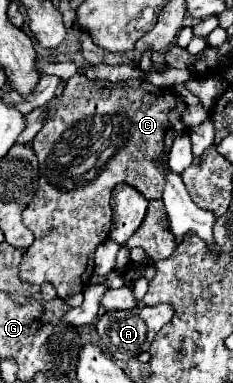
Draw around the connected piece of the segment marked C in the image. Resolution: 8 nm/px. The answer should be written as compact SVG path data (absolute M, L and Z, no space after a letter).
M73 75L67 81L63 93L45 105L47 121L33 139L33 151L39 159L41 177L35 199L31 199L23 211L23 223L35 233L35 243L25 253L25 257L31 261L21 261L19 267L23 281L51 281L61 299L73 297L89 285L93 275L93 253L111 231L113 215L109 199L115 185L129 183L147 201L161 199L165 187L163 175L167 175L167 161L173 139L175 135L185 135L189 131L181 121L185 107L185 101L175 91L155 87L139 79L109 83L89 81L85 75Z

